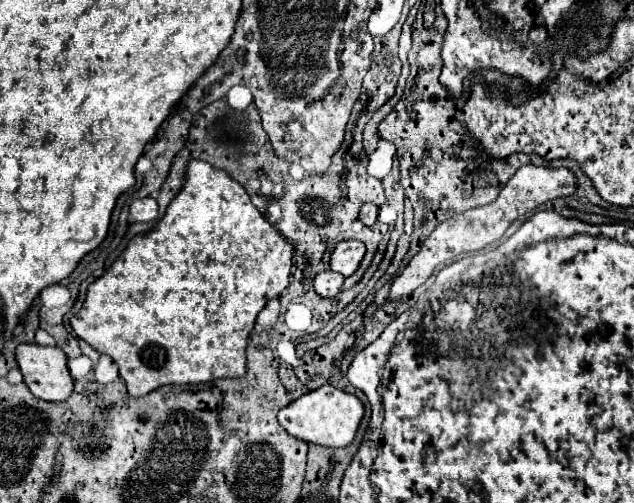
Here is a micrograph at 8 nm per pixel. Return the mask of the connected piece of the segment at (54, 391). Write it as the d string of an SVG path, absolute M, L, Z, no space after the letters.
M20 344L16 348L16 360L26 386L36 398L64 402L72 396L74 380L66 366L66 354L60 348Z

